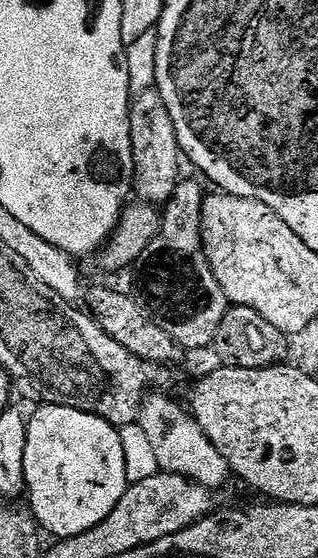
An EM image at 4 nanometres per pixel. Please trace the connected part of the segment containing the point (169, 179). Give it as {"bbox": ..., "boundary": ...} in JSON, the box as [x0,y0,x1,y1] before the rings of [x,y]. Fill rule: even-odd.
{"bbox":[129,90,183,206],"boundary":[[[155,90],[132,97],[129,117],[131,118],[131,146],[133,147],[133,191],[136,199],[154,206],[163,206],[171,199],[183,176],[181,173],[183,153],[179,146],[179,138],[175,134],[175,122],[171,122],[167,105]]]}

